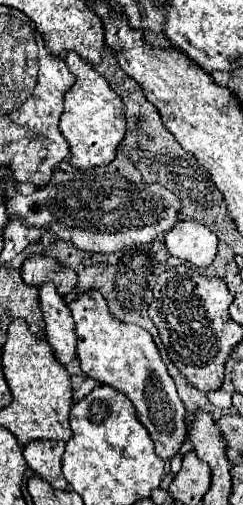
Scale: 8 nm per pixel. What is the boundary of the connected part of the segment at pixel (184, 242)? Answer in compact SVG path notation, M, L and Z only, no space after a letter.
M180 219L170 231L164 233L168 251L196 267L208 267L216 255L218 237L196 219Z

